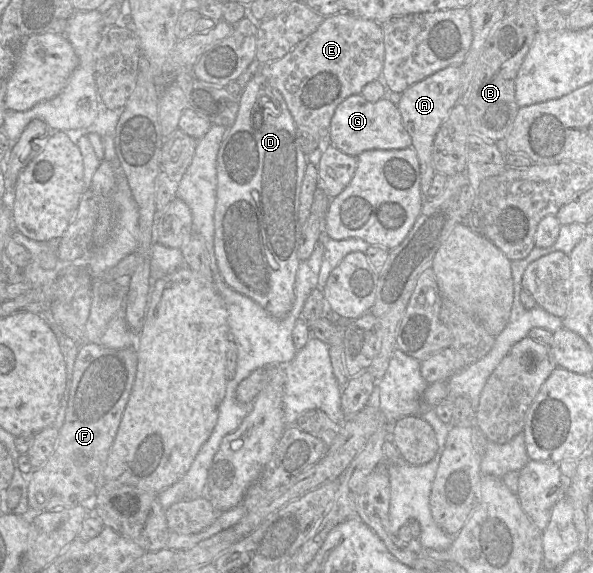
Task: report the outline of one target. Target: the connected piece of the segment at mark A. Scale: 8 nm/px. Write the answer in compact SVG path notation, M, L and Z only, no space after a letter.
M448 66L409 86L401 93L397 104L403 125L411 136L411 147L417 154L420 169L420 189L424 198L427 197L428 189L436 173L432 165L433 141L440 125L453 106L459 102L461 85L461 66Z

